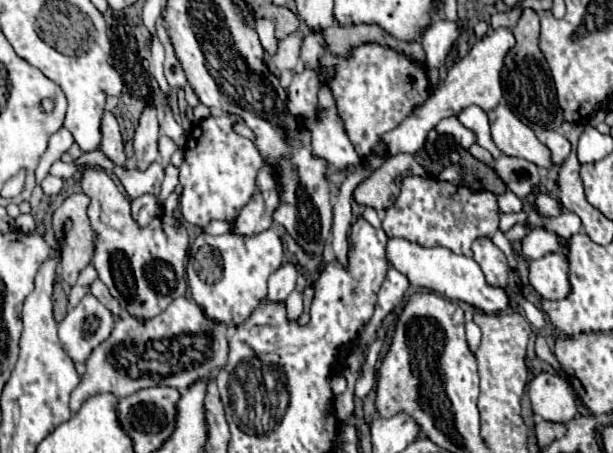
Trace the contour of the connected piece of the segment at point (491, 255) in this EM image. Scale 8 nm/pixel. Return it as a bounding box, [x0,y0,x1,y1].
[471,237,509,287]

